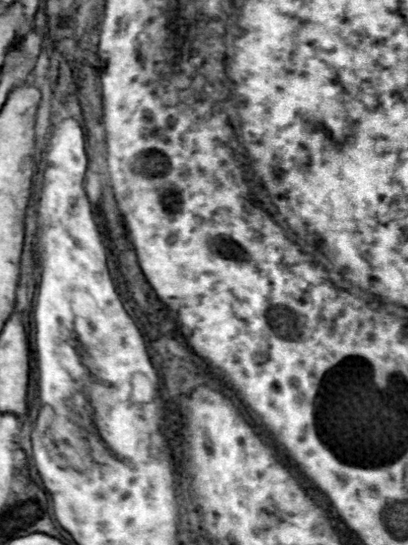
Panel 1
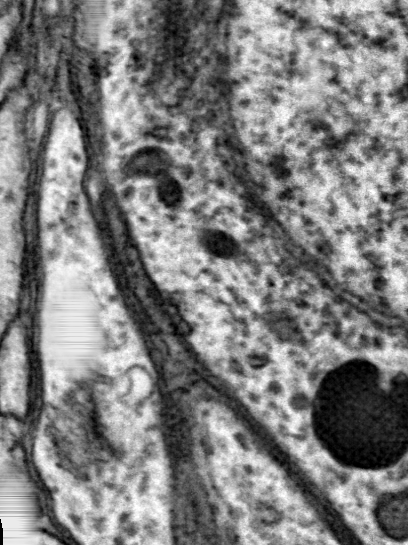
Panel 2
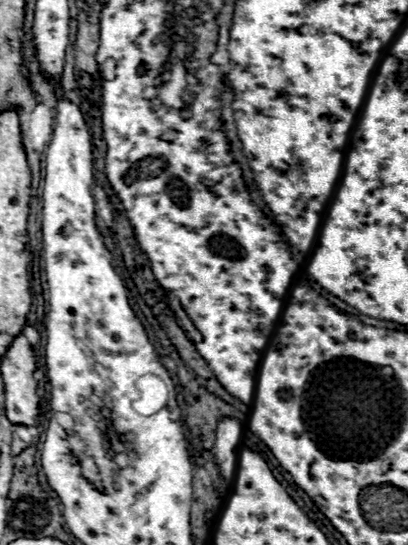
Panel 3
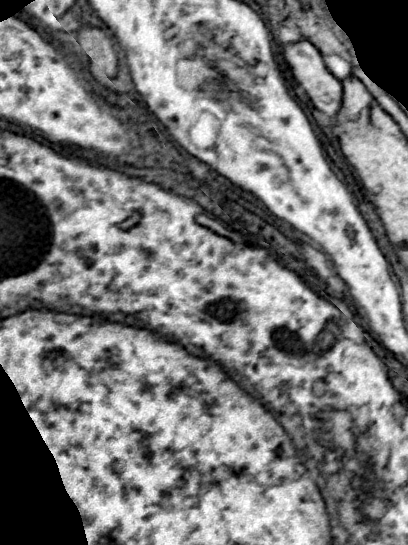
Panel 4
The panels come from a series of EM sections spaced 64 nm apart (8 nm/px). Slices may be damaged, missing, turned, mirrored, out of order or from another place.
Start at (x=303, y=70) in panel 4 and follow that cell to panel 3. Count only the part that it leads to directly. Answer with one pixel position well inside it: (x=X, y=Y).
(x=19, y=367)

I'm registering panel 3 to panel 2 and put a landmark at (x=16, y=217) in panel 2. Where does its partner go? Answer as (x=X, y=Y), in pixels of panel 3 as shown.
(x=21, y=219)

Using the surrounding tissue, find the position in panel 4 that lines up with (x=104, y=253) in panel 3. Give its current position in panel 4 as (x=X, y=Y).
(x=304, y=235)

